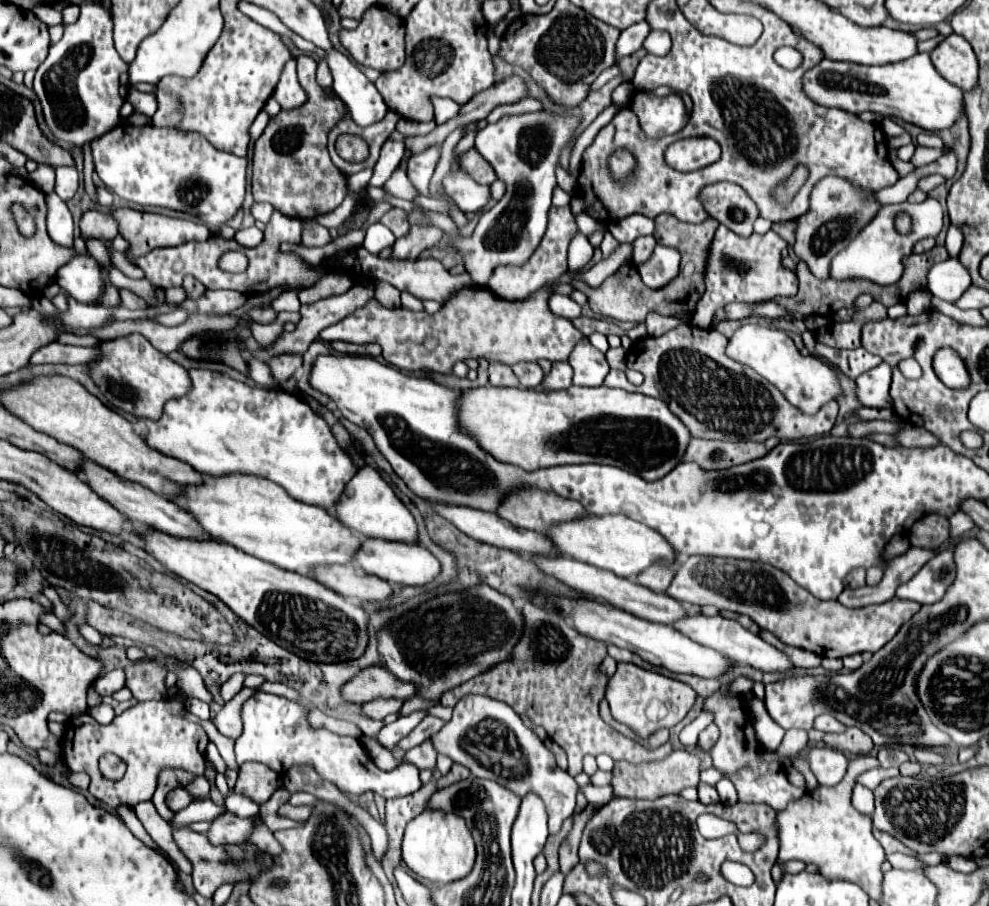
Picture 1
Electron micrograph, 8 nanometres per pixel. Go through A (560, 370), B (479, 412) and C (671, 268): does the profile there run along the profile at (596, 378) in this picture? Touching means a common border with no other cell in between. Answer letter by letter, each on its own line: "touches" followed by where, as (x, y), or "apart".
A: touches (572, 371)
B: touches (586, 386)
C: apart

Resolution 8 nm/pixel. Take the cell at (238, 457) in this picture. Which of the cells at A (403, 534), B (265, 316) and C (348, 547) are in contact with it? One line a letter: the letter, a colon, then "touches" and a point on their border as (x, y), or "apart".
A: touches (343, 490)
B: apart
C: touches (274, 483)

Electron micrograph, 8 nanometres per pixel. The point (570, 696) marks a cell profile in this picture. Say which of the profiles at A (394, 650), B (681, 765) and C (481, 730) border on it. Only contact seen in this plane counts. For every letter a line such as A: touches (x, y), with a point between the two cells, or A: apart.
A: touches (497, 663)
B: touches (634, 763)
C: touches (488, 697)

